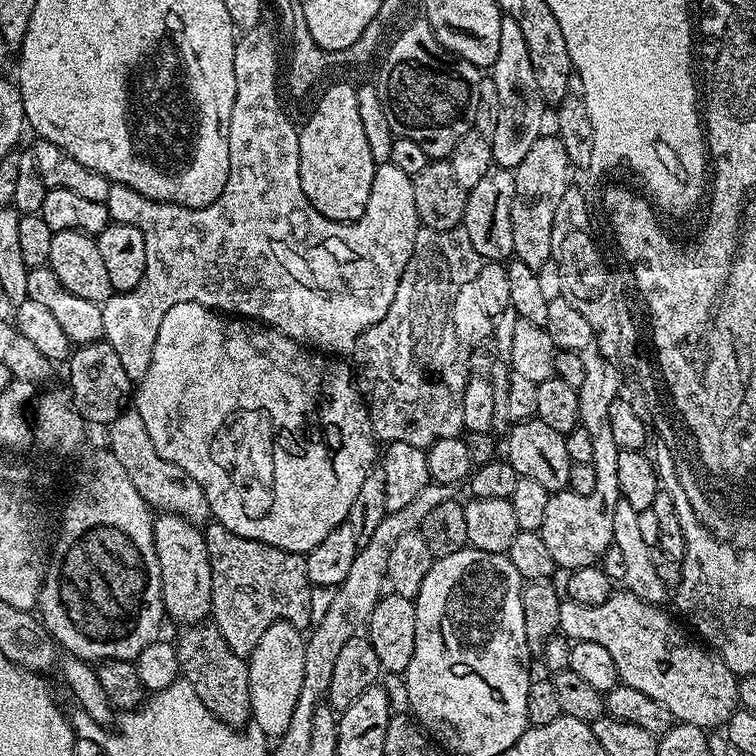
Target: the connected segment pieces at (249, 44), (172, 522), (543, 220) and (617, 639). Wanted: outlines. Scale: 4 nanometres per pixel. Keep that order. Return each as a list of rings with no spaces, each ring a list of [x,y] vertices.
[[[257,26],[245,31],[237,39],[234,50],[234,104],[230,110],[230,124],[228,126],[228,146],[230,148],[230,170],[226,178],[226,186],[222,186],[222,194],[210,206],[205,208],[187,208],[177,204],[167,204],[161,200],[148,200],[142,194],[130,190],[125,184],[113,184],[108,195],[109,221],[118,224],[132,224],[142,230],[146,242],[146,270],[142,274],[142,282],[134,286],[129,292],[118,292],[108,297],[102,305],[102,326],[104,339],[110,346],[114,346],[118,358],[122,361],[122,370],[134,381],[138,382],[146,374],[150,366],[150,358],[154,354],[154,338],[158,338],[158,326],[170,310],[170,306],[178,306],[178,302],[194,302],[211,308],[221,314],[235,314],[240,318],[251,318],[269,328],[276,328],[299,344],[311,346],[324,354],[331,354],[336,358],[347,357],[354,349],[358,338],[367,328],[376,325],[390,310],[390,302],[394,302],[394,294],[398,290],[398,282],[402,278],[402,270],[406,270],[406,262],[410,262],[410,254],[414,250],[414,238],[422,227],[418,218],[418,210],[414,210],[414,188],[412,177],[402,174],[398,166],[393,164],[378,164],[374,174],[374,182],[370,190],[370,198],[366,202],[366,210],[356,220],[341,222],[328,220],[306,198],[302,190],[300,177],[300,133],[297,125],[288,121],[284,108],[280,105],[280,96],[276,93],[276,44],[264,26]]]
[[[173,512],[157,515],[152,522],[154,530],[154,550],[158,554],[158,566],[162,578],[162,598],[167,619],[179,626],[191,626],[209,619],[212,611],[212,587],[210,586],[210,558],[206,554],[204,533],[186,518],[176,516]]]
[[[555,134],[540,136],[538,142],[534,142],[534,147],[527,152],[526,158],[522,158],[522,162],[518,162],[518,166],[514,169],[514,206],[510,206],[510,226],[514,226],[515,259],[526,262],[526,266],[538,269],[552,259],[551,230],[554,210],[562,202],[563,194],[570,187],[568,172],[570,173],[570,165],[566,158],[566,150],[559,136]]]
[[[627,590],[617,591],[606,602],[598,606],[582,606],[564,602],[560,605],[560,632],[569,641],[585,640],[598,642],[614,658],[614,666],[619,683],[630,686],[634,690],[642,690],[654,702],[662,702],[666,710],[670,710],[673,721],[681,724],[693,724],[705,730],[716,730],[727,725],[728,720],[740,703],[738,677],[726,667],[719,656],[713,654],[707,647],[699,643],[691,644],[682,633],[676,629],[676,624],[664,613],[663,607],[647,604],[633,596]]]

